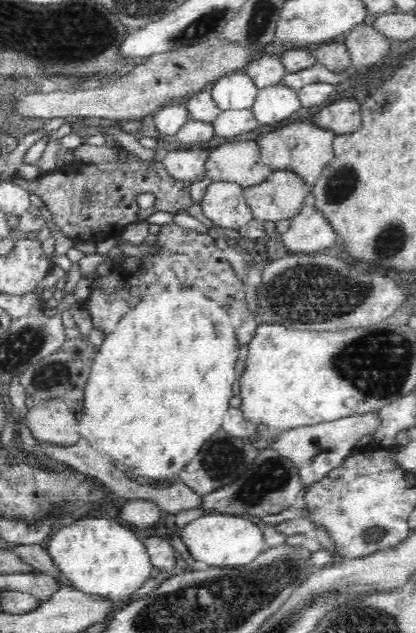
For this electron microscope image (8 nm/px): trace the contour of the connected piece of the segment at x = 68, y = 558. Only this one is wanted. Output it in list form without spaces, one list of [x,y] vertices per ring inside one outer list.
[[[105,515],[100,519],[80,518],[60,528],[46,549],[70,586],[112,602],[130,598],[151,577],[153,568],[144,542],[140,542],[130,528],[109,520]]]

